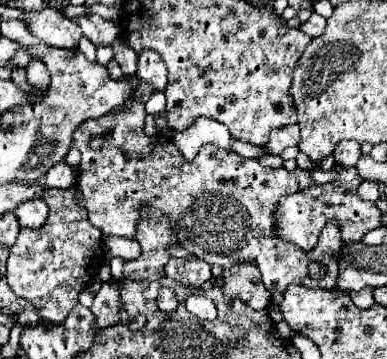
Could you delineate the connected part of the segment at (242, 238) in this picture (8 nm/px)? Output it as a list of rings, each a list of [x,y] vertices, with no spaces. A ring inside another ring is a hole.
[[[142,82],[134,92],[138,102],[122,112],[88,120],[84,126],[76,128],[74,146],[82,152],[76,186],[84,194],[90,224],[100,228],[104,236],[134,238],[138,222],[142,220],[142,208],[158,208],[178,234],[178,244],[210,266],[232,268],[232,264],[248,260],[260,268],[262,282],[270,294],[284,294],[284,288],[292,282],[332,290],[336,286],[336,252],[342,246],[336,220],[326,224],[316,250],[304,252],[276,236],[276,218],[272,216],[282,196],[316,184],[312,172],[302,168],[266,168],[256,158],[242,158],[234,152],[218,150],[212,144],[204,146],[192,162],[186,162],[170,136],[144,134],[144,102],[150,94],[152,86]],[[100,134],[106,134],[100,150],[84,146],[92,136]],[[312,260],[326,264],[326,278],[314,282],[308,276],[306,268]]]

